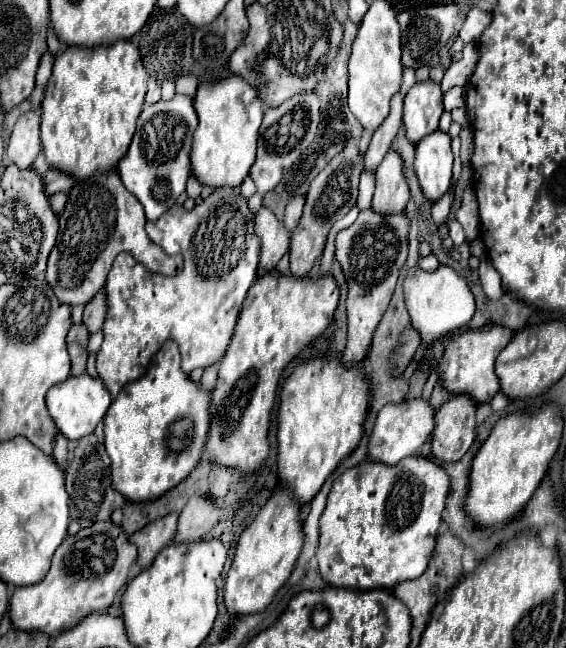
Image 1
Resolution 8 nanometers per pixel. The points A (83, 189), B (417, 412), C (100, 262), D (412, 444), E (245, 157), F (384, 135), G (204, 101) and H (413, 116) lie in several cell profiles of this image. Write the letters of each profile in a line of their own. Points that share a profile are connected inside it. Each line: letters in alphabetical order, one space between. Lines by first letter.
A C
B D
E G
F
H

